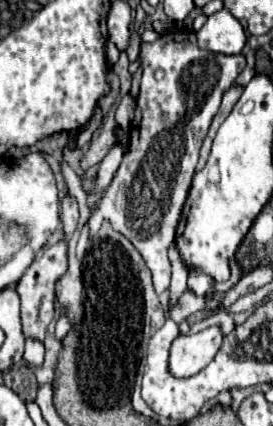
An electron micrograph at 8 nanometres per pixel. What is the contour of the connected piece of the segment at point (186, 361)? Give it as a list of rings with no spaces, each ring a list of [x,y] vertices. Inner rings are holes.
[[[211,326],[197,334],[179,334],[171,342],[169,372],[175,378],[189,378],[199,374],[221,348],[223,334],[219,326]]]

